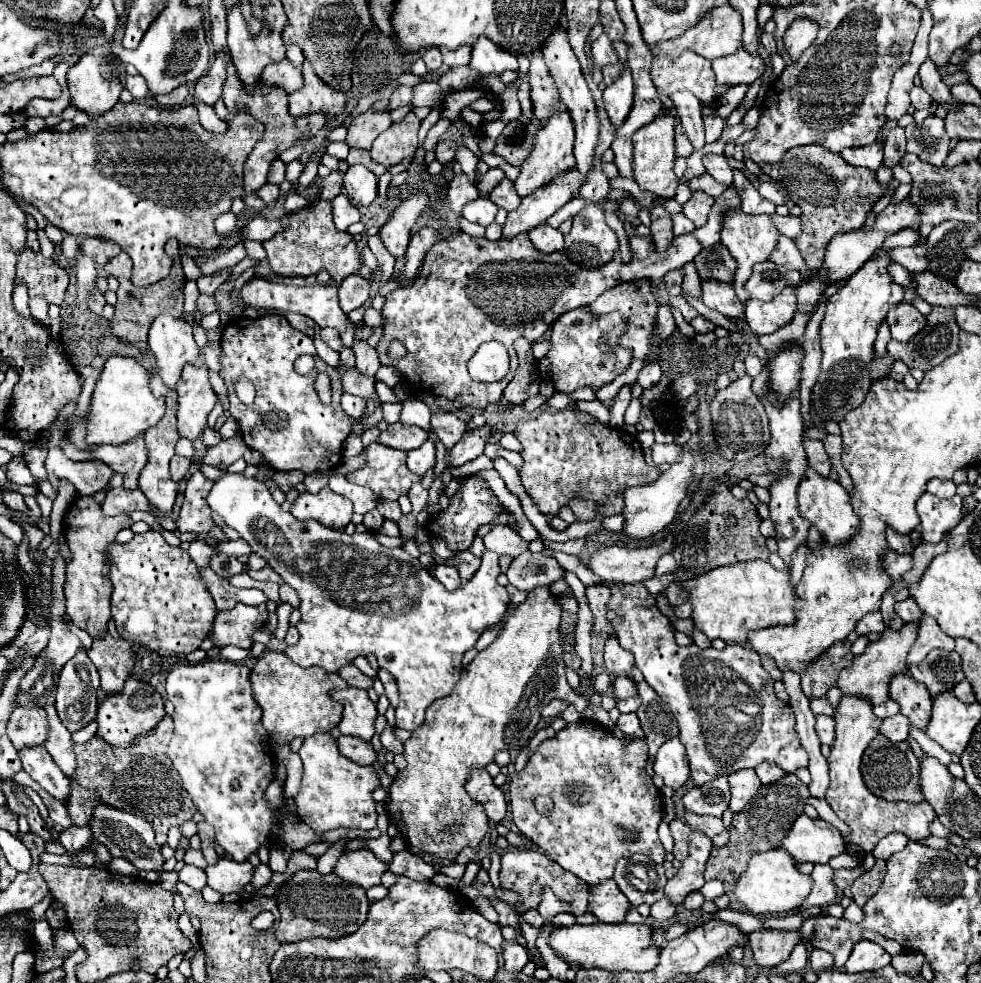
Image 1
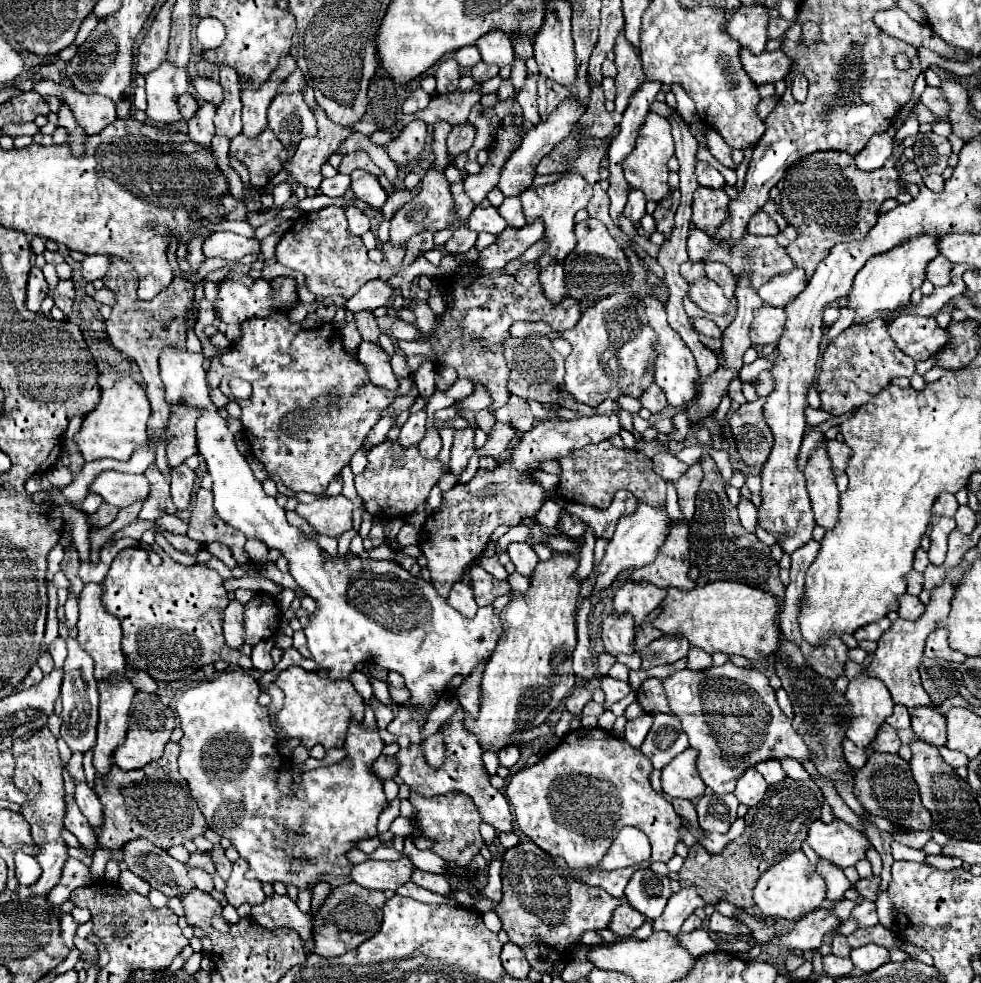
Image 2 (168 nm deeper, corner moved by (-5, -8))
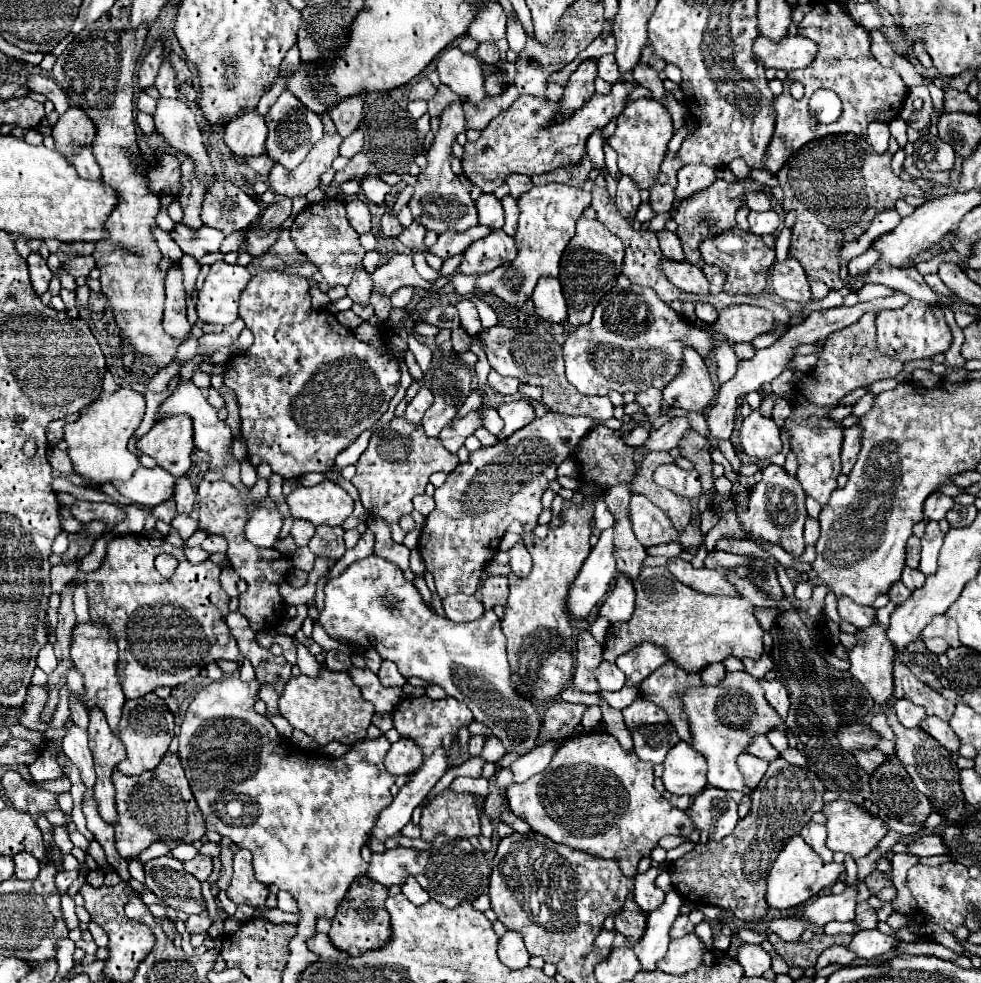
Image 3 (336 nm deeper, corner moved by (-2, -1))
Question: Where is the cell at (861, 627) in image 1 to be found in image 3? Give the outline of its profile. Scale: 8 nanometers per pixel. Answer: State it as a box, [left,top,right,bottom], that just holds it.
[837,597,875,629]

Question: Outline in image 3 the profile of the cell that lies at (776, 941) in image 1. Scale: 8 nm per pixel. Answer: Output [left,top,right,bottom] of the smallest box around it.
[801,887,857,925]

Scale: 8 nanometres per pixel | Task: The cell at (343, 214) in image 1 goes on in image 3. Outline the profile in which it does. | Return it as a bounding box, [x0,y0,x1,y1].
[347,199,371,235]

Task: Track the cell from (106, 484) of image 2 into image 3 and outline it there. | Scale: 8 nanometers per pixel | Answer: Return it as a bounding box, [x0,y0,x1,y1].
[113,467,177,507]

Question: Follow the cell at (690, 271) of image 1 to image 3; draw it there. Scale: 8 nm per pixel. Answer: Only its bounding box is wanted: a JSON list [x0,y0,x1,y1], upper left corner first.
[657,229,685,259]

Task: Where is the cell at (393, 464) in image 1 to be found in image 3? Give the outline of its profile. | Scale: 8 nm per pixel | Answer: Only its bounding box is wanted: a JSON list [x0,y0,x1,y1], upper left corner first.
[351,417,457,525]

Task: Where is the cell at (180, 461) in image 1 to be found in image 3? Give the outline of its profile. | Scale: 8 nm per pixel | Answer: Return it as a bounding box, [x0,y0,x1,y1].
[175,477,195,515]

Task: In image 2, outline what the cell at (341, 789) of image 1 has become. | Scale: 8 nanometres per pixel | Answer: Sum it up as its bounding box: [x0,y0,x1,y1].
[176,670,386,890]

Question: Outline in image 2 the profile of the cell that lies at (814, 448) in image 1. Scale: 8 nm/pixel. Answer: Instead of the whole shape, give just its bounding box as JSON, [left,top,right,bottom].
[826,440,852,476]

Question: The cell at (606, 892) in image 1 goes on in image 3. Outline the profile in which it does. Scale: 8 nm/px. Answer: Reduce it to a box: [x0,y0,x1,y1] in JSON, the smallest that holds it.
[615,911,645,943]

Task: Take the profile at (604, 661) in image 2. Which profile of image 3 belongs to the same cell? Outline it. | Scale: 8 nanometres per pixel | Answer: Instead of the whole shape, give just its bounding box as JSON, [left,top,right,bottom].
[573,631,603,693]

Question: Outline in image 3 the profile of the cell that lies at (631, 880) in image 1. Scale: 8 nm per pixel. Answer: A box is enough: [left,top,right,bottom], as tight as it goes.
[635,867,665,913]

